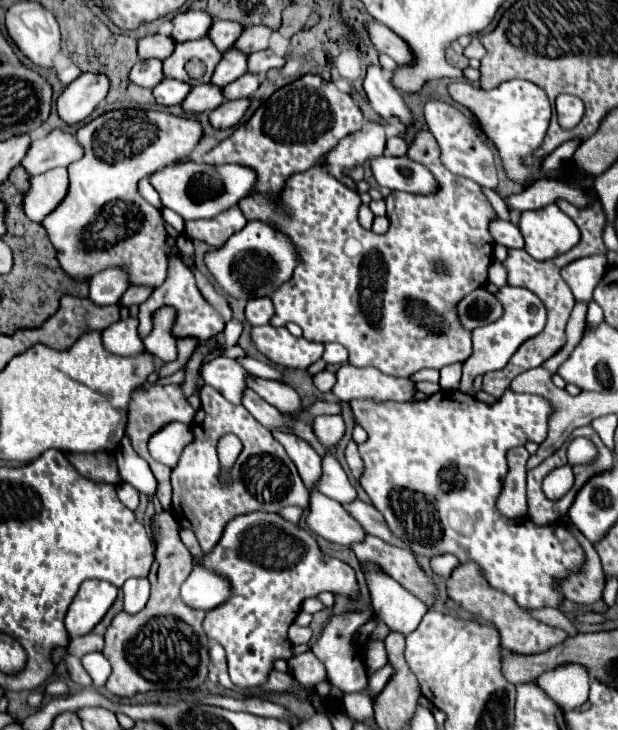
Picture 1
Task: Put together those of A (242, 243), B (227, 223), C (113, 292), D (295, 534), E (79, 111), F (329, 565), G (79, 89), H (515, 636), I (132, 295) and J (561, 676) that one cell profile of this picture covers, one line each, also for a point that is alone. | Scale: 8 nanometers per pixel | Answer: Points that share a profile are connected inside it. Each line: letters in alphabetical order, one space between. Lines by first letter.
A
B
C
D F
E G
H
I
J

